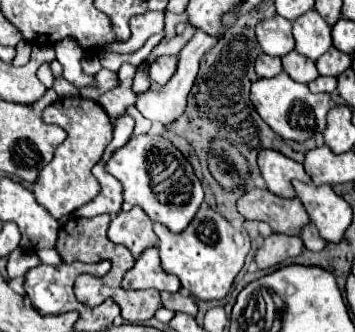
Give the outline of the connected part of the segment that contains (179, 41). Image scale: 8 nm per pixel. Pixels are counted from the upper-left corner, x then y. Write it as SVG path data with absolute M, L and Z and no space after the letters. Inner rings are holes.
M187 25L183 34L175 35L169 41L159 43L159 45L151 51L149 55L149 63L151 63L151 61L155 61L157 57L162 55L177 55L193 37L195 32L196 29L193 25Z

